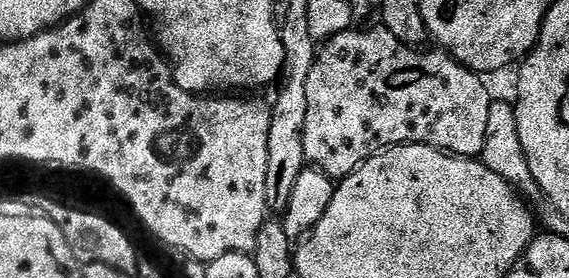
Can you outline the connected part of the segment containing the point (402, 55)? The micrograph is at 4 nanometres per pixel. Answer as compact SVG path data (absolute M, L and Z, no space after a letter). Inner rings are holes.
M375 24L372 30L358 30L352 28L340 34L335 34L326 39L318 47L313 64L313 72L309 72L307 81L307 99L309 100L309 112L305 112L305 132L303 143L305 144L305 156L308 163L316 169L323 170L332 180L348 178L362 162L367 162L380 150L386 150L388 146L396 144L418 144L420 146L432 146L443 150L446 154L457 154L461 158L479 158L486 146L486 128L488 127L489 110L493 101L493 94L487 91L487 86L482 77L463 66L446 52L438 49L416 48L406 46L393 32L389 32L382 24Z

